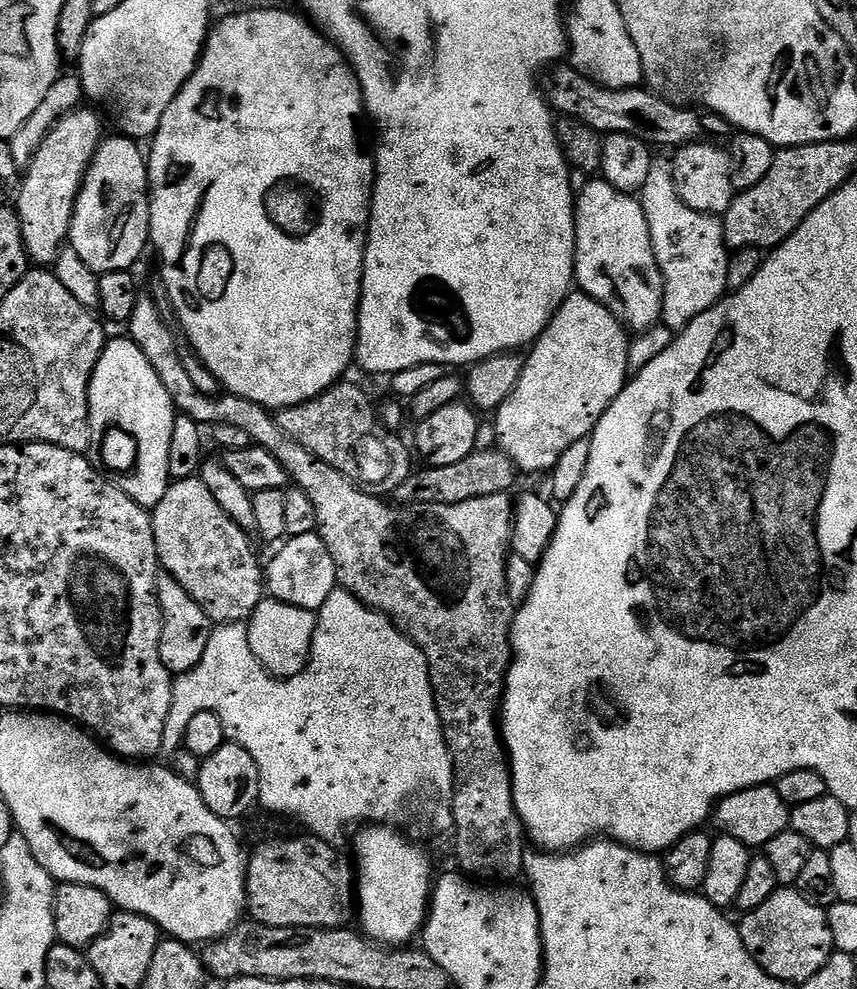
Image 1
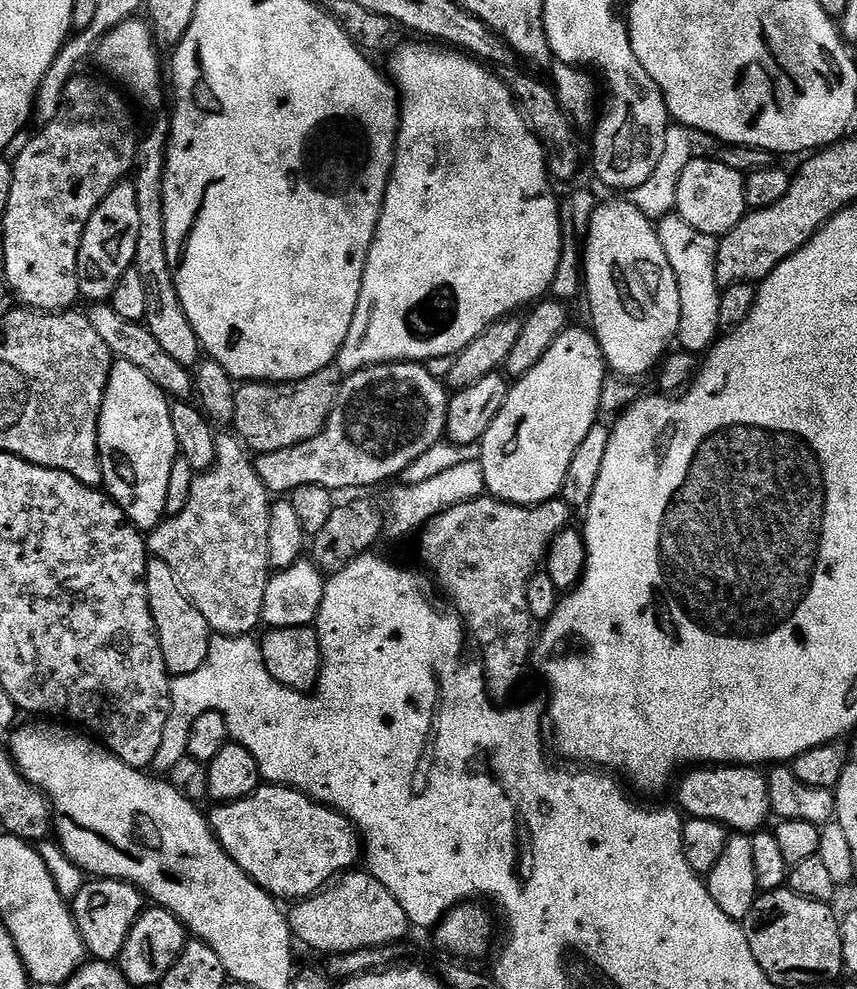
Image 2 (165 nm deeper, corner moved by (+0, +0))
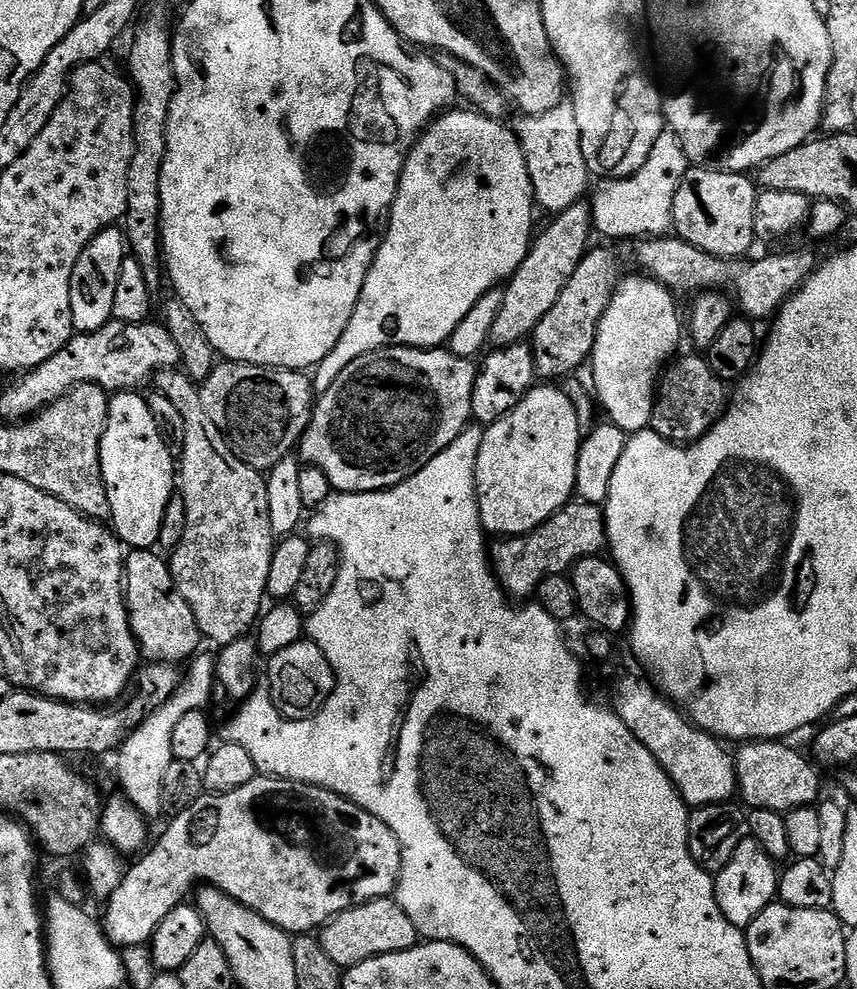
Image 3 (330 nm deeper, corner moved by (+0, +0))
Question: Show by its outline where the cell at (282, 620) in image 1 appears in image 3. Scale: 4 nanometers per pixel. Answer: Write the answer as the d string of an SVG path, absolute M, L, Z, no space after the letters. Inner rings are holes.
M301 638L267 661L268 684L272 702L288 720L306 720L320 711L336 689L336 672L323 650L311 638Z

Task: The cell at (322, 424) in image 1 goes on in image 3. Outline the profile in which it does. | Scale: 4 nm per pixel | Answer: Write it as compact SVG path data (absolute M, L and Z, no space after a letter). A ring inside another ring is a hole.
M233 360L217 363L216 369L207 376L199 385L200 397L202 398L202 406L206 406L206 414L210 414L210 422L214 422L214 426L218 426L218 430L228 439L232 449L236 451L237 456L242 458L242 462L246 462L250 467L257 470L270 470L278 462L282 462L282 458L293 455L297 451L298 445L304 432L308 428L308 424L312 421L312 409L314 407L314 384L311 379L308 380L303 371L295 368L263 368L257 364L239 364Z

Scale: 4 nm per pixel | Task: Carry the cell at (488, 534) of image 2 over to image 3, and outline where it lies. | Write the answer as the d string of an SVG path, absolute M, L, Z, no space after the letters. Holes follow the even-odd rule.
M570 502L532 532L500 538L495 543L490 548L490 563L500 587L513 601L528 602L539 593L540 583L546 578L563 576L577 560L599 556L605 551L608 531L604 510L599 504Z

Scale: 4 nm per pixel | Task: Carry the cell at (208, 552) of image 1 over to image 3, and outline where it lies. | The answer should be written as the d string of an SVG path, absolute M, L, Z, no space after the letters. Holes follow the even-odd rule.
M179 367L164 368L154 377L154 388L178 406L178 414L182 414L186 426L184 447L178 456L178 494L186 502L186 534L182 534L182 542L170 552L172 577L182 598L186 598L190 610L194 610L201 637L223 646L247 637L257 627L265 607L270 558L274 558L278 543L270 526L270 502L266 500L268 482L257 469L242 462L218 426L210 422L197 381Z

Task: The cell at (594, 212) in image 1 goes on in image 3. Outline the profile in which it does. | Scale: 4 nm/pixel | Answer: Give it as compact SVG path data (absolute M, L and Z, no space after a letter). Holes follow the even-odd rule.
M625 275L617 283L610 298L610 306L606 306L606 314L602 314L590 361L592 384L596 387L594 396L599 407L604 407L604 412L608 415L605 417L611 423L617 424L623 432L629 434L643 432L651 425L652 403L656 401L656 386L662 369L677 355L676 347L680 344L680 336L682 340L682 316L676 313L677 301L673 293L651 276L639 275Z

